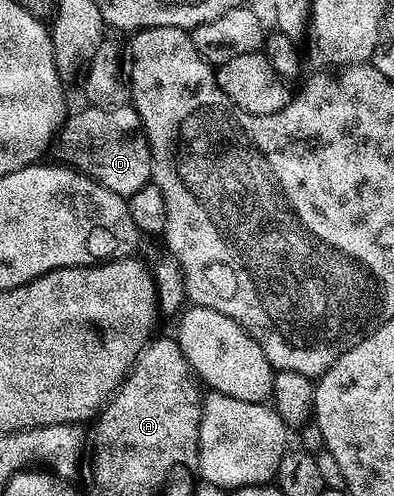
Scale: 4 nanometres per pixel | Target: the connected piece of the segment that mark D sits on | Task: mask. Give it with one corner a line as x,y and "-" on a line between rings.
129,104
119,109
85,108
79,113
71,112
62,122
56,138
57,160
123,199
130,198
136,191
151,184
150,144
136,110

